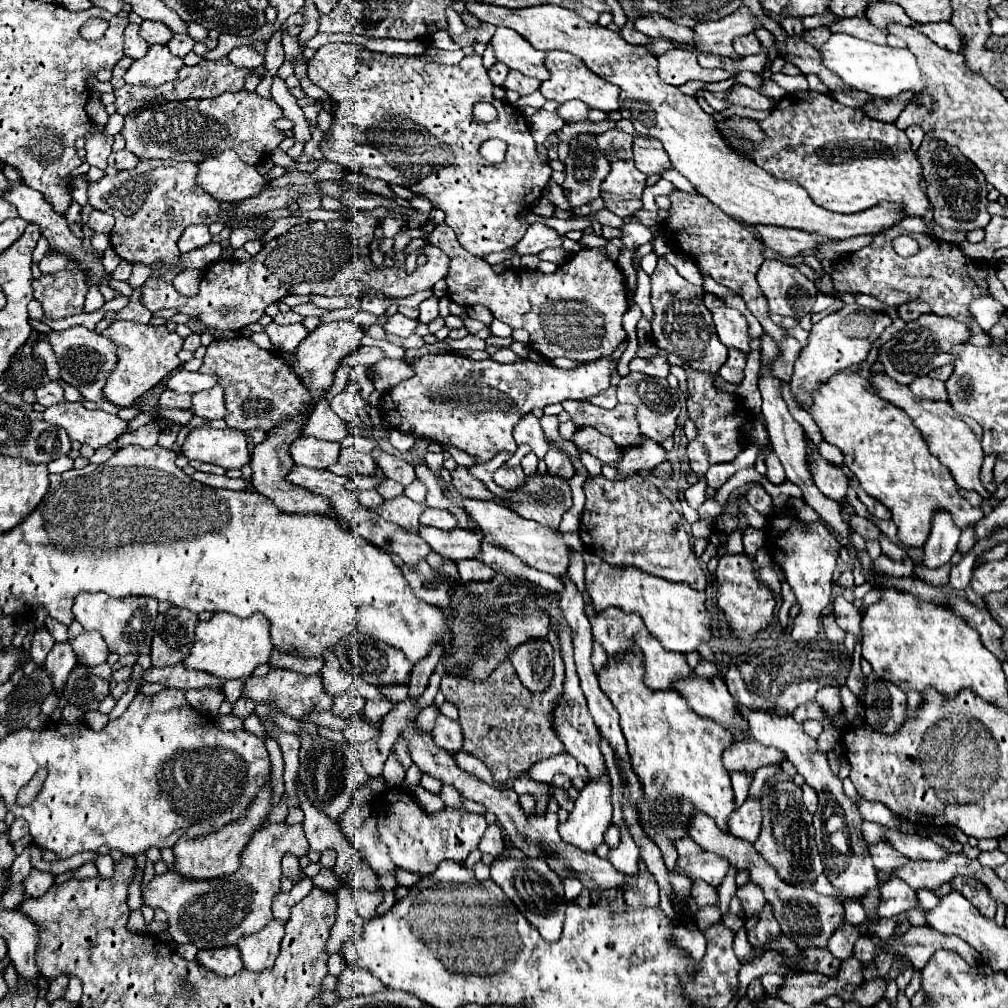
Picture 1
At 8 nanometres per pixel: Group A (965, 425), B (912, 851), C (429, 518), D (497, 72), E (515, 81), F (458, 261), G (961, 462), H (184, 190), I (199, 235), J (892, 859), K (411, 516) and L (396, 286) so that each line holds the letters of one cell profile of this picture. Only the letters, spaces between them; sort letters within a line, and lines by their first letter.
A G
B
C
D
E
F
H
I
J
K
L

